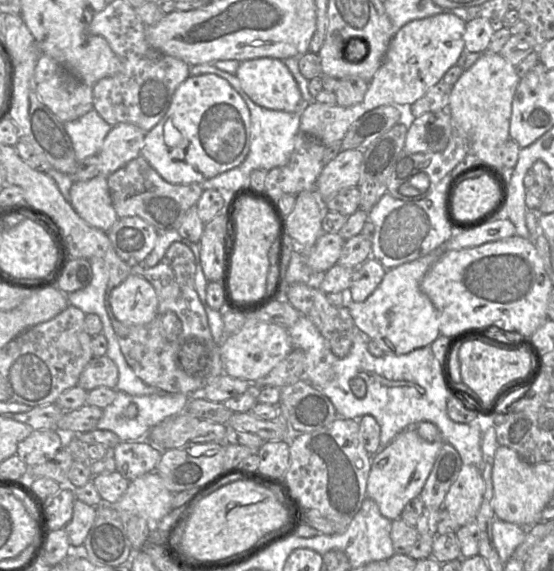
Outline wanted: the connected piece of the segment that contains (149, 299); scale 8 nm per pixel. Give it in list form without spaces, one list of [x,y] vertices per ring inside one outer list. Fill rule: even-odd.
[[[131,274],[112,291],[110,305],[116,319],[125,326],[145,325],[157,314],[158,298],[152,284]]]

